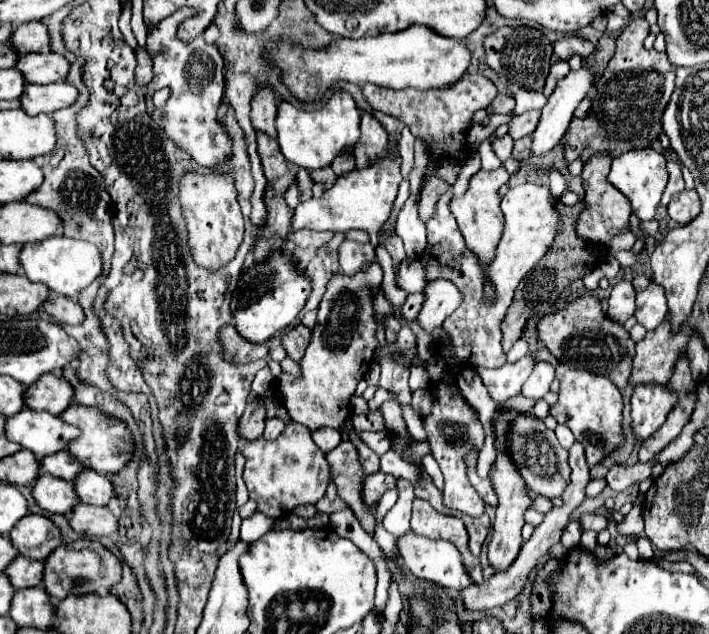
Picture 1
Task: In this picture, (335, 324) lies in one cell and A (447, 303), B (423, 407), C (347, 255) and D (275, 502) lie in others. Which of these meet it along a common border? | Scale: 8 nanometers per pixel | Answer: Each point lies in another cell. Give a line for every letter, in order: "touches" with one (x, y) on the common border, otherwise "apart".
A: apart
B: apart
C: touches (348, 274)
D: touches (303, 424)

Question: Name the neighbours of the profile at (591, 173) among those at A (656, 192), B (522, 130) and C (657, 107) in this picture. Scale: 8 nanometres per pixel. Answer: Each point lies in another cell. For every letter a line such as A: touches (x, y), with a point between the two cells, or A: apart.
A: touches (617, 188)
B: apart
C: touches (598, 153)

